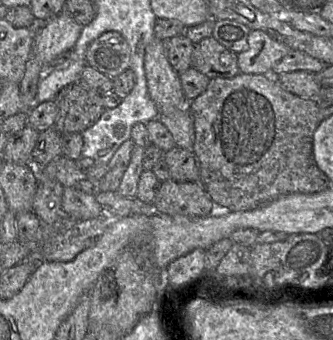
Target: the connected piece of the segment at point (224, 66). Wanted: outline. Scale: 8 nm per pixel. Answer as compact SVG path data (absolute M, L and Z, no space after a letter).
M212 36L194 44L191 66L209 79L232 78L240 73L237 54Z

